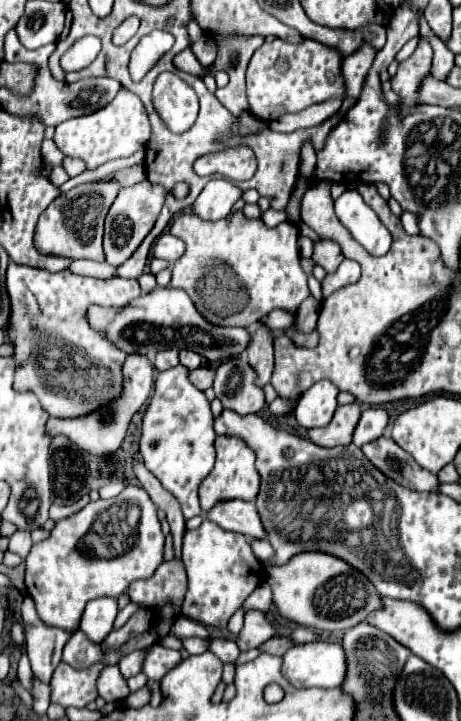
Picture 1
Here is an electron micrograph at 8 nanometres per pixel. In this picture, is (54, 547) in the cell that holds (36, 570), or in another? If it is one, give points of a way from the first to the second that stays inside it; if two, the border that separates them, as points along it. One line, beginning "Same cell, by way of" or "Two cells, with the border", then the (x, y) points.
Same cell, by way of (35, 556)

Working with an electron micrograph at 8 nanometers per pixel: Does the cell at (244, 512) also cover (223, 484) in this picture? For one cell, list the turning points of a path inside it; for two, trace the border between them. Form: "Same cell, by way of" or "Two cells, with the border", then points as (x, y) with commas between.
Two cells, with the border (203, 513), (208, 513), (218, 502), (226, 502), (231, 499), (255, 502)

